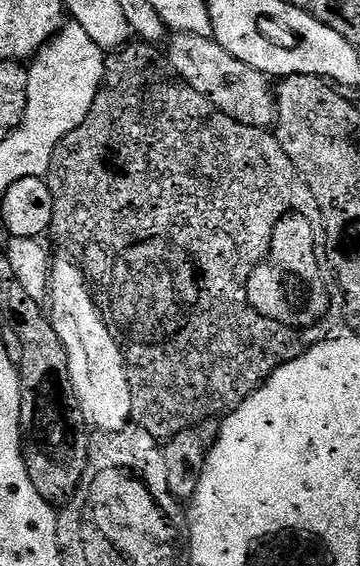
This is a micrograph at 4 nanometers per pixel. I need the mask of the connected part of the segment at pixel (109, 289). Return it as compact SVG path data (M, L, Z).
M131 41L125 47L105 56L106 67L101 68L102 84L98 86L92 109L88 117L84 117L82 124L60 141L60 145L52 153L50 171L44 178L52 193L52 225L49 234L78 250L77 258L94 292L94 302L120 336L126 369L130 373L131 420L152 433L152 437L159 441L169 441L180 433L197 428L206 419L229 415L247 397L264 386L272 373L276 373L276 369L293 359L299 359L306 350L319 342L320 335L314 331L301 331L280 321L265 319L263 315L256 313L256 309L250 307L246 286L248 277L269 256L272 229L276 229L276 221L280 221L280 217L291 213L308 217L308 221L312 221L312 233L316 233L320 241L325 240L326 231L322 228L320 205L316 205L312 189L308 189L304 177L288 158L288 153L284 153L277 134L265 127L244 125L228 117L228 113L216 109L216 105L212 105L212 101L204 97L204 93L196 93L192 85L171 73L163 64L162 68L158 64L158 51L157 46L149 43Z

